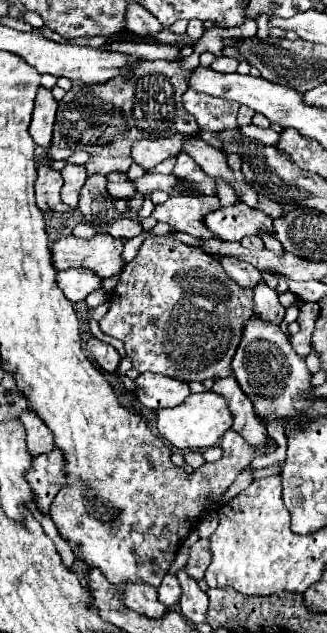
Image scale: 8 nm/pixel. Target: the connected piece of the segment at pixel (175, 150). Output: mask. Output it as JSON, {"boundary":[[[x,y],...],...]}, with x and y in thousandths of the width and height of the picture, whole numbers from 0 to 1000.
{"boundary":[[[541,210],[541,213],[511,216],[511,220],[474,220],[474,223],[431,220],[431,223],[419,223],[419,229],[407,229],[401,248],[407,248],[413,258],[425,258],[425,261],[453,272],[474,264],[474,261],[511,251],[511,248],[547,245],[566,216],[572,216],[572,213]]]}

